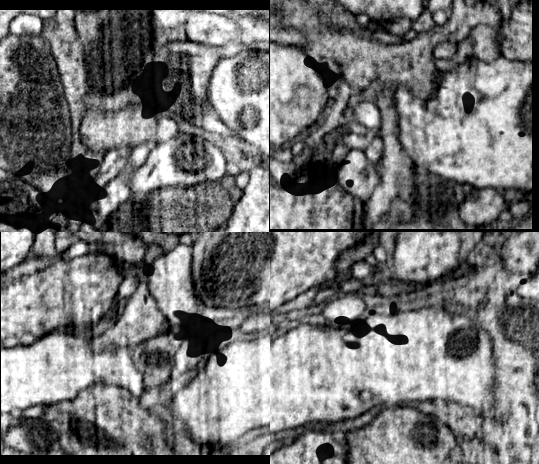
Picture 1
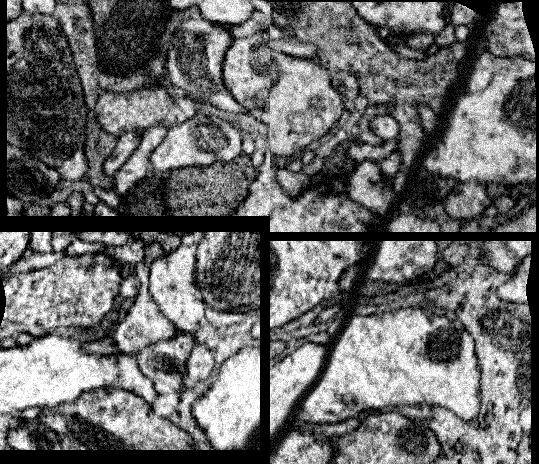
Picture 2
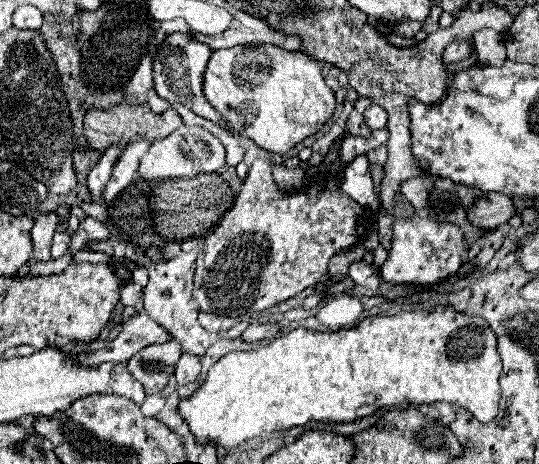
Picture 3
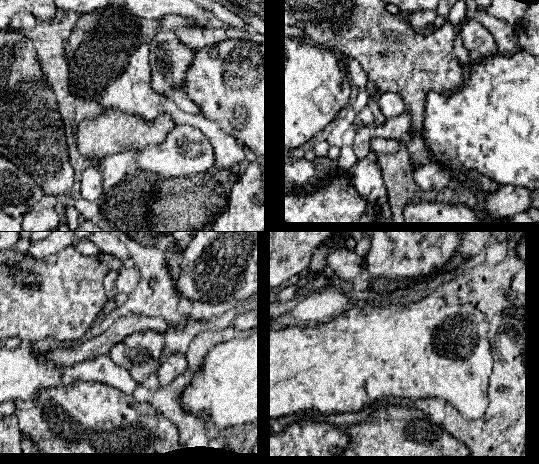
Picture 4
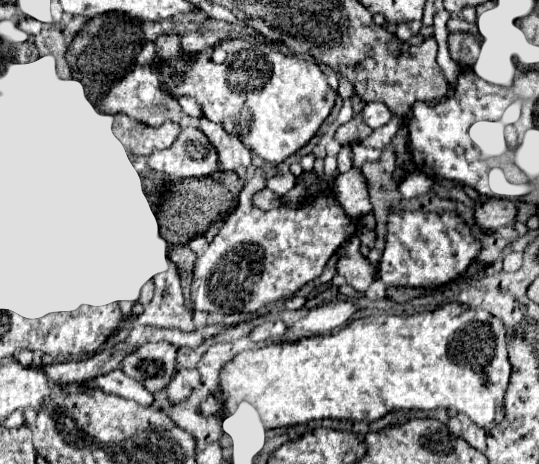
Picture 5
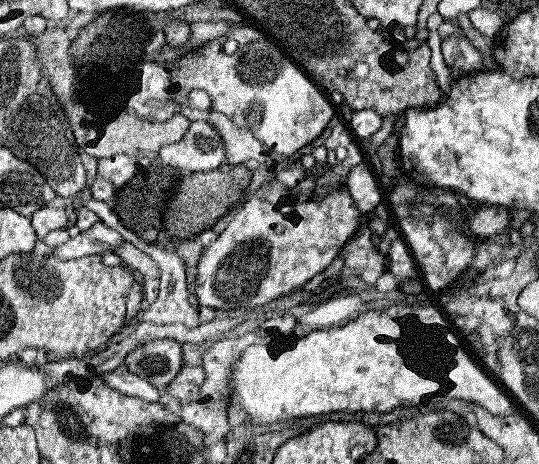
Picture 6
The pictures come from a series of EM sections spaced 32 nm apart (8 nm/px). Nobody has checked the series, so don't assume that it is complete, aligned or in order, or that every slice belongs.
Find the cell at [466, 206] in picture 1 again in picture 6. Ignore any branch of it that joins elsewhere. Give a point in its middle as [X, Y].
[491, 221]

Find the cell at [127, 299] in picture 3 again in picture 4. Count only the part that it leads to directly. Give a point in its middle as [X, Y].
[128, 281]

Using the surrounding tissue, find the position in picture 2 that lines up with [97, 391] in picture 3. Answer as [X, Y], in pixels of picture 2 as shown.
[102, 385]

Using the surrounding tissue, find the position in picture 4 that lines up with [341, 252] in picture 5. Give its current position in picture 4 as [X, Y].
[327, 243]

